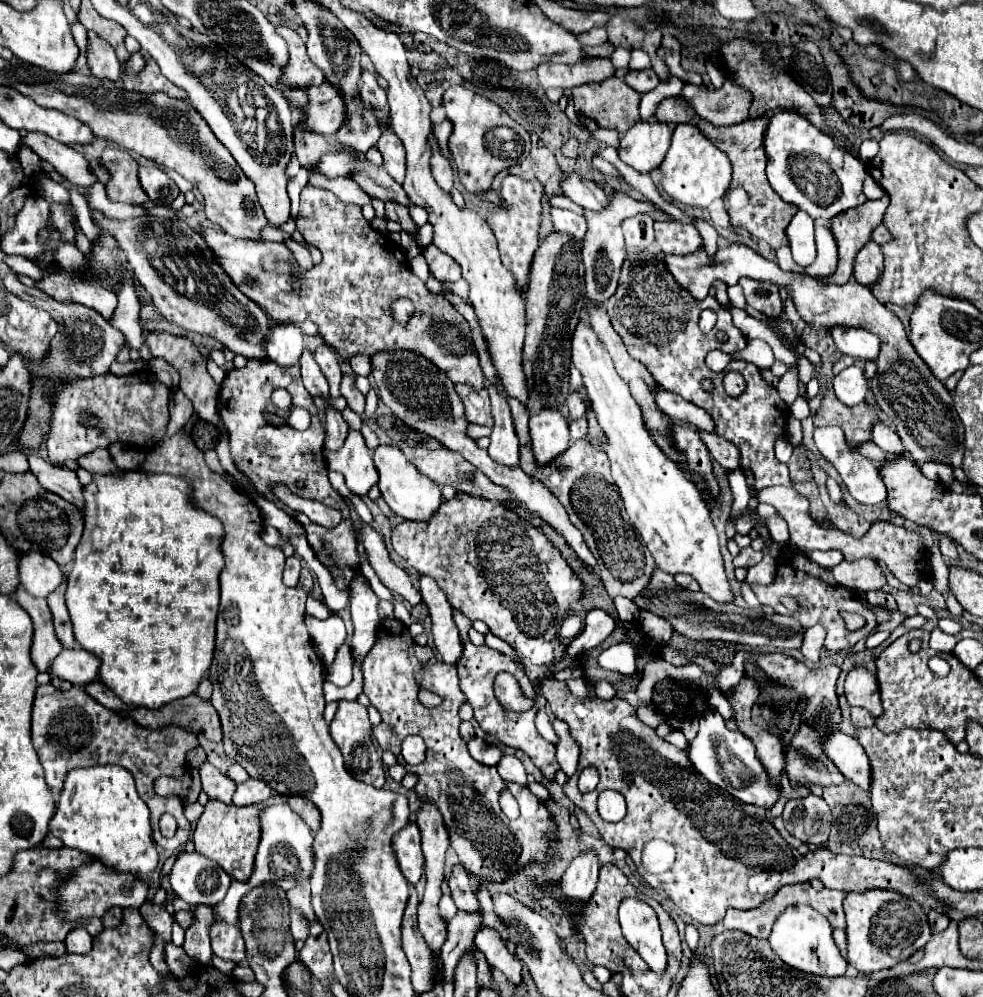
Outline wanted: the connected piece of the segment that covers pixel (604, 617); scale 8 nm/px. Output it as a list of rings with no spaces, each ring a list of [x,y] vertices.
[[[590,610],[584,620],[582,632],[566,646],[566,654],[576,658],[578,654],[584,654],[588,650],[594,650],[614,628],[614,620],[604,610]]]

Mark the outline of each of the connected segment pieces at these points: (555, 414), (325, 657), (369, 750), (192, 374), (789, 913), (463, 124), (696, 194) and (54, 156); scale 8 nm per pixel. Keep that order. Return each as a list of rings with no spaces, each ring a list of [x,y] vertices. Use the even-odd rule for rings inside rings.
[[[542,410],[530,416],[532,452],[538,466],[548,466],[570,446],[568,422],[558,410]]]
[[[306,614],[306,626],[308,626],[314,648],[320,656],[320,660],[324,662],[324,666],[332,664],[338,646],[347,637],[344,620],[338,614],[332,614],[326,620],[318,620],[318,618],[312,618]]]
[[[340,700],[338,712],[330,724],[330,736],[336,742],[336,746],[340,748],[342,756],[344,756],[344,766],[346,770],[360,782],[372,784],[374,788],[382,788],[384,786],[384,766],[382,766],[382,750],[380,746],[376,746],[376,738],[372,734],[372,724],[368,720],[368,712],[362,704],[358,702],[346,702]]]
[[[150,332],[146,336],[146,346],[152,352],[152,356],[164,358],[172,366],[176,366],[176,370],[180,370],[180,390],[188,396],[188,400],[192,400],[192,406],[198,418],[218,426],[220,424],[220,416],[218,416],[218,388],[220,386],[206,372],[206,358],[198,352],[198,348],[192,348],[192,342],[188,342],[188,338],[178,338],[166,332]]]
[[[788,906],[786,910],[782,910],[774,922],[768,942],[774,954],[796,970],[820,976],[842,976],[846,972],[846,960],[832,940],[830,922],[820,912],[808,906]]]
[[[450,86],[444,92],[442,106],[446,108],[446,116],[448,116],[448,120],[454,126],[452,134],[448,138],[448,148],[450,148],[450,154],[452,154],[454,162],[456,162],[460,182],[464,184],[466,190],[476,192],[476,194],[488,190],[496,172],[508,170],[508,168],[520,164],[524,158],[528,158],[528,152],[530,152],[530,134],[518,122],[514,122],[496,102],[488,100],[486,96],[474,94],[472,90],[468,90],[464,86]]]
[[[678,124],[674,128],[670,150],[660,168],[664,172],[664,192],[690,206],[710,206],[714,200],[724,198],[732,182],[732,166],[728,156],[720,148],[712,146],[712,142],[694,124]]]
[[[26,134],[24,144],[28,144],[44,162],[52,164],[56,172],[60,172],[66,180],[70,180],[76,186],[90,186],[96,182],[96,178],[88,170],[86,158],[82,158],[74,148],[64,146],[60,142],[52,142],[46,134]]]

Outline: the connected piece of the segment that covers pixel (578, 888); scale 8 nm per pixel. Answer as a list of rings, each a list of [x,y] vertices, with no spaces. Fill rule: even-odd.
[[[582,850],[562,876],[562,892],[570,902],[584,904],[596,890],[598,880],[598,854],[594,850]]]

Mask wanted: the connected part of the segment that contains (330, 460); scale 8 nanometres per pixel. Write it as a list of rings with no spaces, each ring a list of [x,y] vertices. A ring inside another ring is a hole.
[[[348,430],[348,440],[340,448],[340,452],[324,452],[324,456],[328,468],[342,472],[346,486],[358,496],[364,496],[370,486],[378,482],[378,470],[372,462],[370,450],[366,448],[362,432]]]

